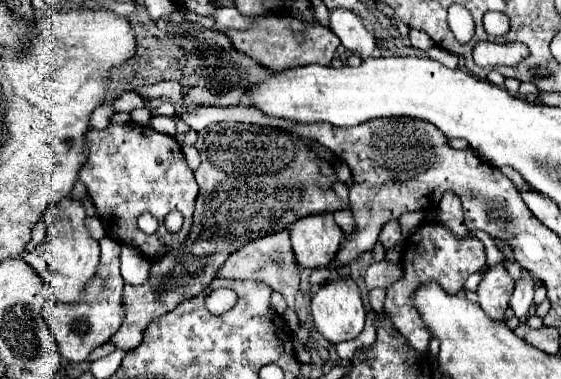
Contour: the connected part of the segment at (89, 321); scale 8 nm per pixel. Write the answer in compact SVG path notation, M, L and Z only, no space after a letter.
M105 236L101 240L101 262L95 276L87 282L83 290L83 298L73 304L63 304L49 300L43 308L43 320L49 326L61 356L71 362L83 362L93 348L105 344L113 332L119 330L123 322L123 306L121 306L121 292L123 292L123 278L119 272L119 244Z

